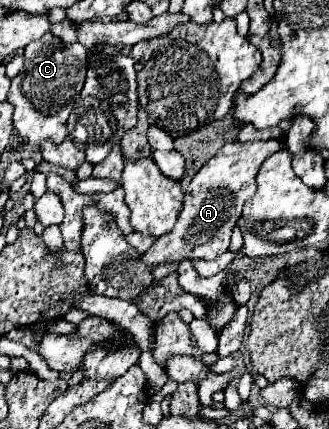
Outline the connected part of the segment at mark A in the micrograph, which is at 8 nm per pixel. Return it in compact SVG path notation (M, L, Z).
M276 139L250 141L250 143L226 143L210 161L190 181L184 193L184 209L178 215L174 229L154 241L154 245L144 253L142 261L150 265L160 265L178 259L216 259L230 245L230 235L236 221L242 215L242 207L250 195L256 191L256 173L264 159L284 145Z

